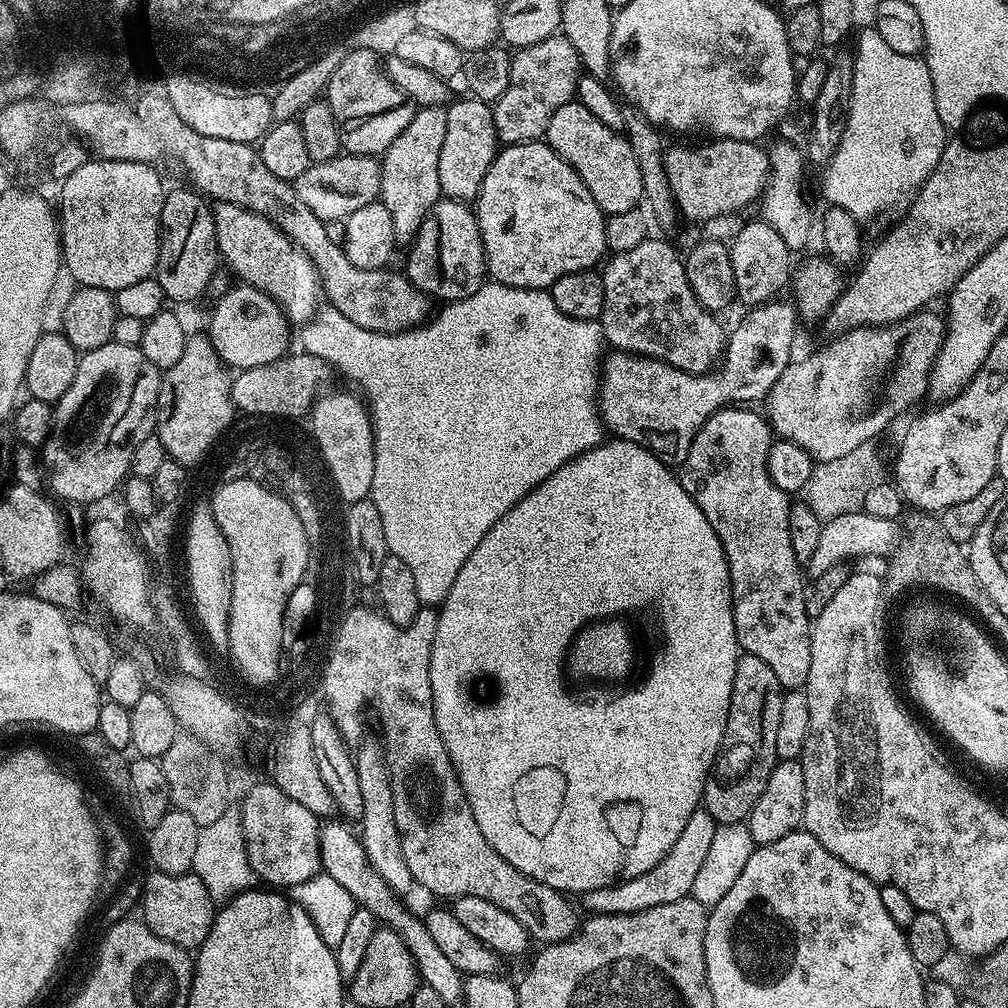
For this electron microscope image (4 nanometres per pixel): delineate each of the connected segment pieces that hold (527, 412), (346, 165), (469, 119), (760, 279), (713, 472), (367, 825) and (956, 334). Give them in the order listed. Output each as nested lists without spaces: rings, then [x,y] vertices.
[[[485,282],[477,292],[470,294],[470,298],[453,300],[441,308],[444,309],[437,314],[436,320],[434,316],[423,326],[412,328],[409,332],[371,332],[362,330],[362,326],[354,326],[354,322],[350,322],[346,314],[338,314],[336,308],[324,302],[317,307],[309,320],[298,328],[299,347],[303,352],[322,358],[335,371],[337,368],[346,379],[361,384],[368,394],[366,404],[370,409],[372,433],[376,443],[374,482],[370,498],[374,506],[378,506],[378,514],[382,514],[382,534],[386,534],[389,553],[406,562],[406,567],[414,578],[418,598],[424,606],[439,606],[444,603],[446,594],[450,594],[450,586],[454,586],[454,578],[458,578],[458,570],[466,566],[466,558],[474,554],[474,546],[482,542],[494,522],[501,520],[523,496],[534,491],[566,462],[570,462],[582,452],[596,448],[602,442],[602,420],[594,405],[598,363],[602,358],[600,344],[605,343],[604,330],[599,320],[579,320],[562,314],[562,310],[554,306],[551,291],[543,288],[511,288],[495,282]]]
[[[341,154],[325,164],[309,164],[306,171],[294,182],[298,198],[302,203],[318,214],[325,222],[343,222],[347,216],[354,214],[367,204],[377,203],[380,195],[381,161],[374,156],[353,156]]]
[[[471,98],[453,99],[447,105],[446,138],[438,154],[438,182],[445,197],[461,202],[475,201],[480,193],[486,170],[494,162],[498,151],[496,127],[492,117],[492,105]]]
[[[764,218],[752,220],[749,224],[741,223],[736,236],[730,241],[734,282],[736,283],[736,300],[747,306],[759,306],[777,299],[780,291],[787,289],[794,272],[794,252],[783,241],[774,226]]]
[[[725,406],[704,423],[690,446],[690,454],[679,465],[678,479],[686,494],[698,502],[702,514],[706,514],[706,522],[714,526],[724,547],[732,583],[736,640],[741,649],[762,658],[774,670],[784,690],[800,690],[810,678],[812,625],[806,610],[806,576],[788,545],[789,501],[784,501],[787,499],[782,498],[778,486],[768,477],[766,457],[774,439],[772,425],[761,413],[759,416],[748,408],[751,407]]]
[[[368,736],[360,745],[355,745],[354,755],[358,770],[358,787],[362,789],[362,814],[358,821],[358,835],[370,858],[370,866],[382,874],[386,884],[394,891],[407,894],[414,888],[410,866],[406,866],[406,854],[402,854],[402,842],[398,826],[394,822],[394,790],[392,775],[388,769],[388,757],[384,755],[384,745],[379,739]]]
[[[979,260],[968,273],[951,290],[948,302],[950,312],[946,315],[946,331],[944,340],[936,354],[928,374],[927,399],[943,402],[952,400],[972,381],[974,374],[986,362],[986,354],[990,354],[988,340],[984,340],[982,332],[982,284],[990,282],[986,272],[992,272],[996,262],[982,262]]]

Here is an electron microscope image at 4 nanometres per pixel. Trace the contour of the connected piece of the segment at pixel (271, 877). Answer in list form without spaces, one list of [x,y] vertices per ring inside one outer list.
[[[275,782],[256,784],[239,805],[244,831],[246,858],[252,867],[253,877],[265,880],[265,885],[276,890],[290,890],[320,871],[321,821],[306,806],[294,802]]]

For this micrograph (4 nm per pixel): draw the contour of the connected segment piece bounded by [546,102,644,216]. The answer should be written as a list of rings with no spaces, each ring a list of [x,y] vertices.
[[[573,102],[555,112],[554,118],[550,118],[546,142],[586,182],[586,190],[590,190],[594,202],[608,216],[626,214],[626,210],[634,210],[643,201],[642,174],[627,135],[602,126],[586,106]]]

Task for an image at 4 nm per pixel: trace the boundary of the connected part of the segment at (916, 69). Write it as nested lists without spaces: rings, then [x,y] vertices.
[[[868,26],[858,36],[855,37],[854,90],[850,114],[836,152],[823,165],[824,181],[820,188],[831,207],[846,210],[855,220],[867,222],[882,208],[894,203],[908,187],[919,189],[934,166],[938,166],[938,158],[946,143],[946,129],[942,118],[938,118],[938,106],[934,102],[934,82],[930,78],[927,59],[898,54],[898,50],[893,50],[882,39],[882,34],[878,34],[875,27]]]

